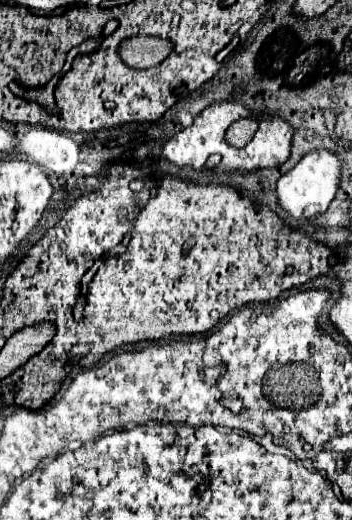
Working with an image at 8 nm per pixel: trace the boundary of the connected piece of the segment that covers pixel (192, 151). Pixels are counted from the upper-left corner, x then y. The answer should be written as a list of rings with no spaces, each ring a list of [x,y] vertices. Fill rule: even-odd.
[[[232,102],[212,104],[212,106],[206,108],[202,114],[198,114],[188,128],[180,130],[180,132],[164,146],[164,152],[162,152],[162,154],[164,154],[164,158],[166,158],[168,162],[172,162],[174,166],[180,166],[180,168],[192,166],[192,168],[200,170],[202,164],[206,162],[206,158],[208,158],[210,154],[218,154],[218,152],[224,150],[224,132],[226,132],[226,128],[228,128],[228,124],[232,124],[232,122],[236,122],[238,118],[244,118],[244,116],[248,116],[248,114],[252,114],[252,110],[248,110],[248,108],[240,106],[240,104],[232,104]]]

